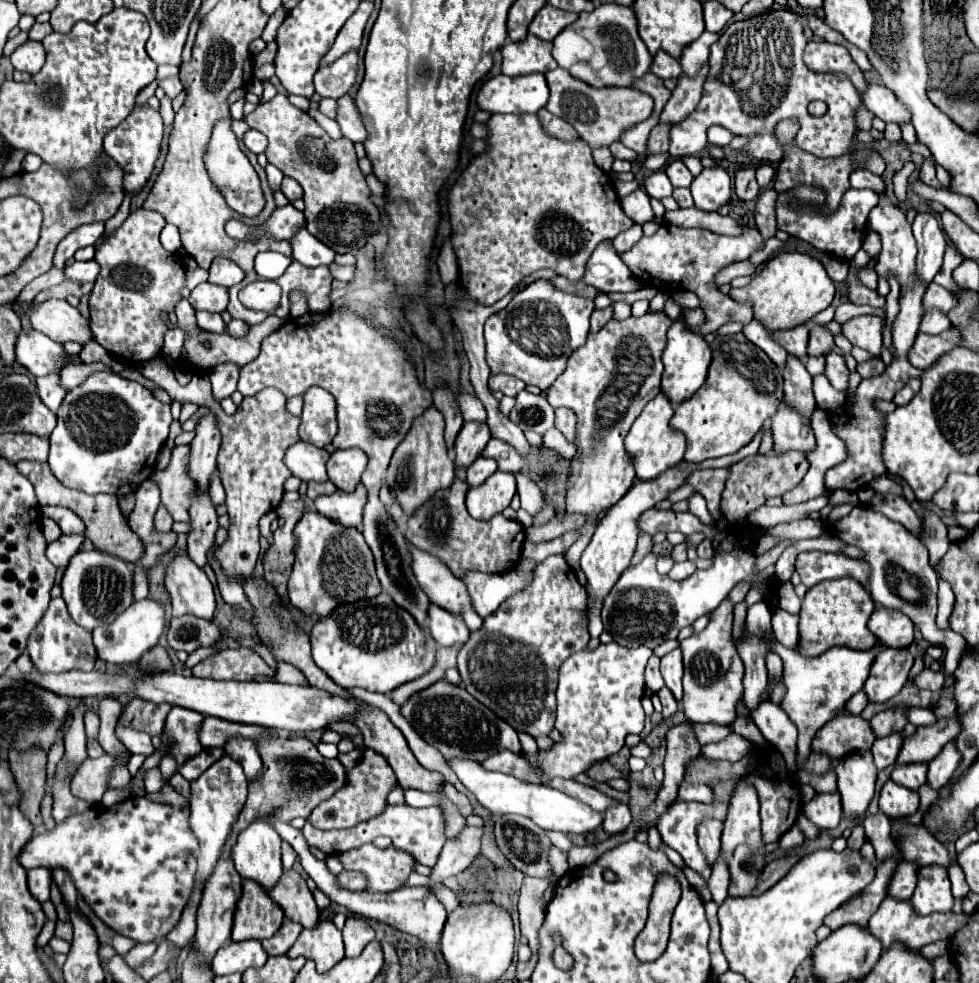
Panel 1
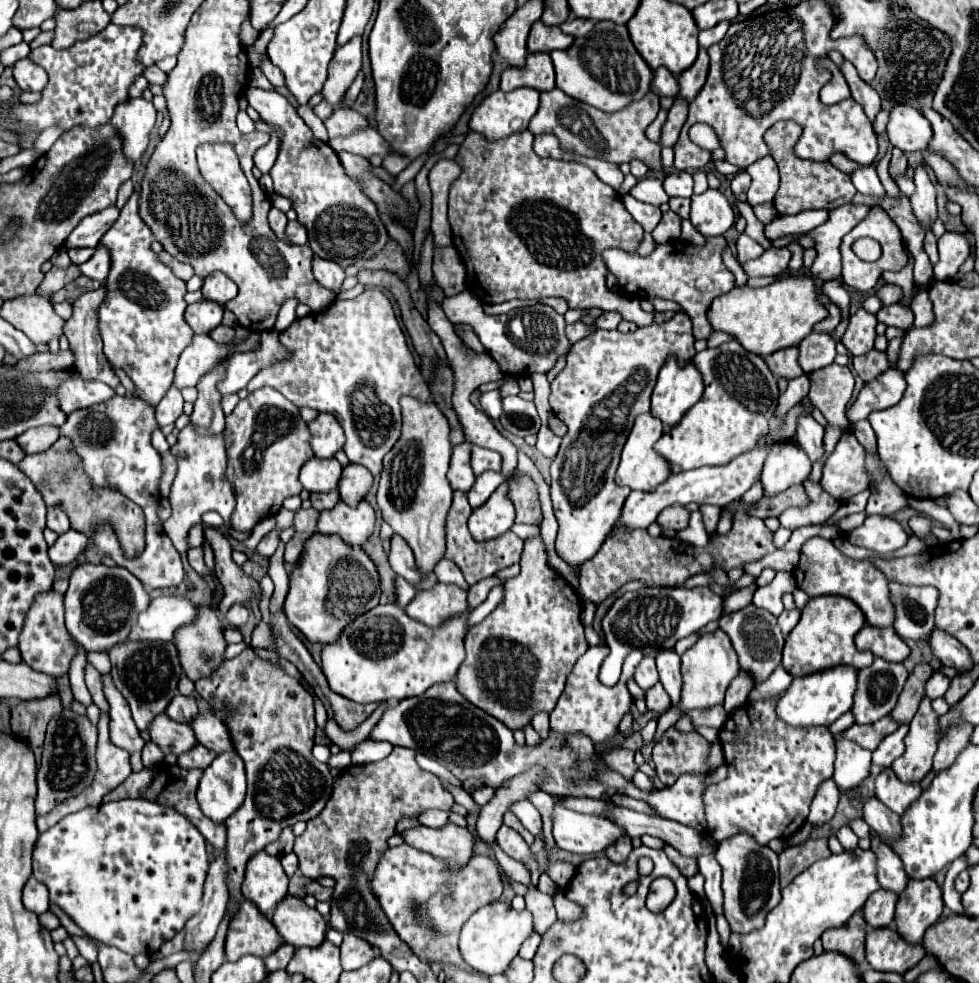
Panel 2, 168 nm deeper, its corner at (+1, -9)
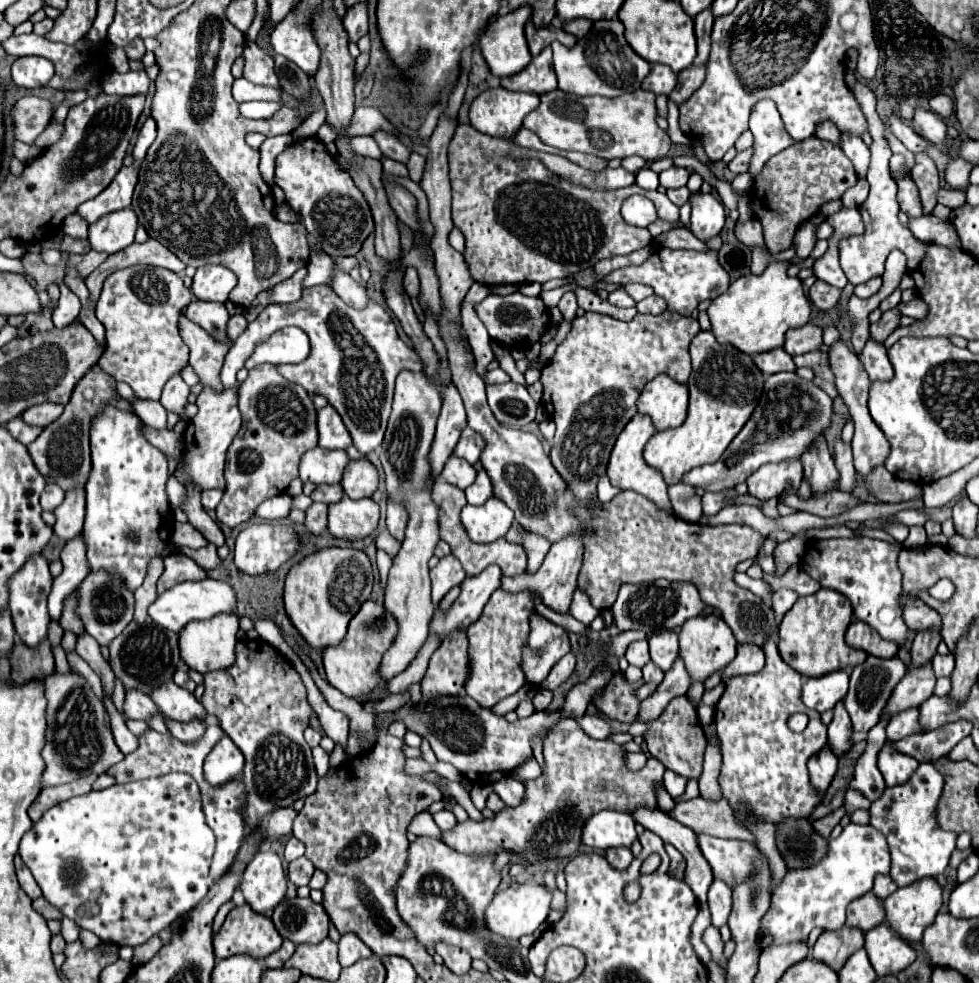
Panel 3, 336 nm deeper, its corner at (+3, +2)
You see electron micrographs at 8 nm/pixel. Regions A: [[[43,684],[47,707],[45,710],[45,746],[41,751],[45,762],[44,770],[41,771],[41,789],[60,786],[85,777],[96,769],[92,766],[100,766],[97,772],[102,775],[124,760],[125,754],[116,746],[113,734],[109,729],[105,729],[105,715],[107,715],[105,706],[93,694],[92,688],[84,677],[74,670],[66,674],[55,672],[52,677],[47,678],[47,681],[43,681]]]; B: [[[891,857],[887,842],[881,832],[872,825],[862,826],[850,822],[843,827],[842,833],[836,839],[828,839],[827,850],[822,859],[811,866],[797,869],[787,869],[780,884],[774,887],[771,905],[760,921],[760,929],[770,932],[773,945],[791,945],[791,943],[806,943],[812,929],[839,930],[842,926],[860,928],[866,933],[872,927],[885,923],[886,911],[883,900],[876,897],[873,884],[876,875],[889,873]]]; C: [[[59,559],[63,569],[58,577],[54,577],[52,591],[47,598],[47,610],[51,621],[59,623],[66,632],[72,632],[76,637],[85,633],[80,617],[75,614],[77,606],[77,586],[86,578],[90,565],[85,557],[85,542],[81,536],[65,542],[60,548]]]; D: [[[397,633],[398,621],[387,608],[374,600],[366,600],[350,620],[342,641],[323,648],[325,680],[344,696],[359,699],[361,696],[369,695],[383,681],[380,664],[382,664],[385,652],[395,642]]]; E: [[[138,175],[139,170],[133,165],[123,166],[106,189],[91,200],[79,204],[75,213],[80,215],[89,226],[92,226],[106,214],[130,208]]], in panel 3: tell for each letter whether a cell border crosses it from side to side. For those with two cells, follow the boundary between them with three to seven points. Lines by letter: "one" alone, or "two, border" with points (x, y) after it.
A: one
B: two, border (872, 891), (868, 890), (856, 897), (846, 907), (845, 924)
C: two, border (74, 593), (71, 593), (64, 600), (59, 623)
D: one
E: one

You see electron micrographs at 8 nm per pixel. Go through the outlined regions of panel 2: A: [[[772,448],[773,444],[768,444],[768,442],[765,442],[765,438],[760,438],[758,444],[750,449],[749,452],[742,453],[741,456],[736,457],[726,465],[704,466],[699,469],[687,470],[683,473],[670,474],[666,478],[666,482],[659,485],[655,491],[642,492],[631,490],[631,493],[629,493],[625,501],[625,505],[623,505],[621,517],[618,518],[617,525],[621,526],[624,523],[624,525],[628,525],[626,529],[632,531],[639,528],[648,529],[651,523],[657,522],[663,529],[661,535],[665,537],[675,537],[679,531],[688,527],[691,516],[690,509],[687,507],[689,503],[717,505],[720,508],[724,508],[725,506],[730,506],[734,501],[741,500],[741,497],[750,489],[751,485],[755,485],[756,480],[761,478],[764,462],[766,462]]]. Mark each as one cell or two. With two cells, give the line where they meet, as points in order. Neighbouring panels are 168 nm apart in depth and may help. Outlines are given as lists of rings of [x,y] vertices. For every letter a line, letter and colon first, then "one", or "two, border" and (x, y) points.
A: two, border (686, 505), (674, 503), (666, 507), (657, 516), (656, 521)

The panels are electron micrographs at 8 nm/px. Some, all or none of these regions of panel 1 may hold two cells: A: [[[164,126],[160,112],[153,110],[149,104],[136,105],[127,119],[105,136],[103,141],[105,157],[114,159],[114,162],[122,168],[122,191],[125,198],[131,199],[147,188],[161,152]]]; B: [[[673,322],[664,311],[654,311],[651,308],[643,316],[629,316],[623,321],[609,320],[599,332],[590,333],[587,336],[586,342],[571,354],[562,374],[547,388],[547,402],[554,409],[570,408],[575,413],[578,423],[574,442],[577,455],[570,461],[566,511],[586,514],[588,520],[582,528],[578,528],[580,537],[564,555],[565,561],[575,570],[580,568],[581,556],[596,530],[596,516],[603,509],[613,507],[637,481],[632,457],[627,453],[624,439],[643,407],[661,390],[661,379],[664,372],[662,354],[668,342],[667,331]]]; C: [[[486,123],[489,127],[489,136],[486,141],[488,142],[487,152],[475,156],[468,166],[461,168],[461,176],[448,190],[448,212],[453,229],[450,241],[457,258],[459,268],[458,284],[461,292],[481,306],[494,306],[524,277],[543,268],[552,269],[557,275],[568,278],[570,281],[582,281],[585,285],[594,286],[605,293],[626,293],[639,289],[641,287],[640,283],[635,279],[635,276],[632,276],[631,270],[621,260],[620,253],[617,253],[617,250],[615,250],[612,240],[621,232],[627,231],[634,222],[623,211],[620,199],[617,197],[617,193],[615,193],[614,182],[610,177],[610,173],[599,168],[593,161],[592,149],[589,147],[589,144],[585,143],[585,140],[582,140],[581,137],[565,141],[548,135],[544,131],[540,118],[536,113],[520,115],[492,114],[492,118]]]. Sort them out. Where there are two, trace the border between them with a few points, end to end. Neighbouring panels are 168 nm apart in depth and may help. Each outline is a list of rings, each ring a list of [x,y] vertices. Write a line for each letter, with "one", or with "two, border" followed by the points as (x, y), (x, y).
A: one
B: one
C: two, border (611, 239), (606, 238), (602, 240), (592, 250), (586, 260), (581, 277), (582, 280)

